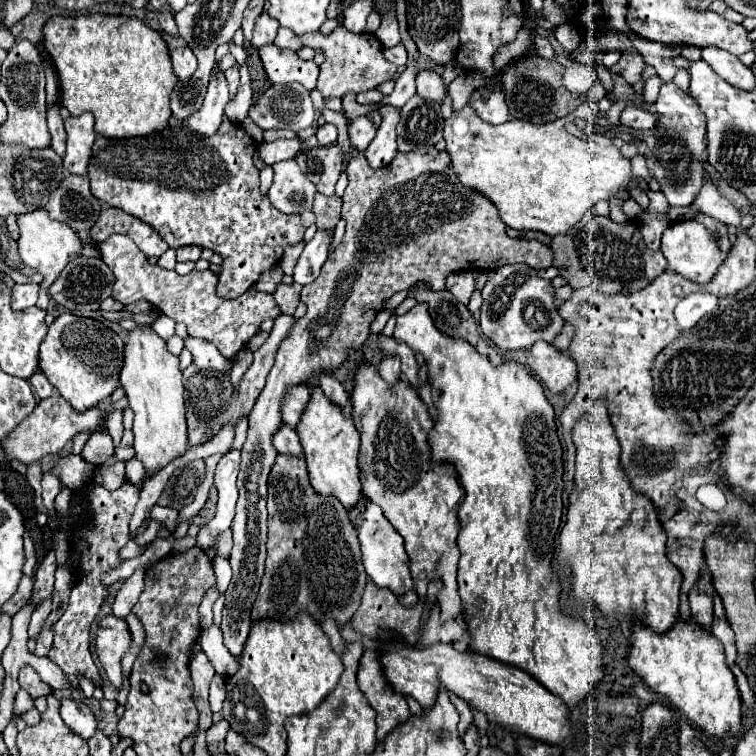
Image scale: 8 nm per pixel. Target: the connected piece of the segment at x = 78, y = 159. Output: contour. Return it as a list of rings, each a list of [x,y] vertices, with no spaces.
[[[83,113],[79,117],[65,119],[67,131],[67,151],[63,155],[63,167],[69,173],[85,175],[87,165],[91,159],[91,149],[95,143],[95,129],[93,129],[93,115]]]

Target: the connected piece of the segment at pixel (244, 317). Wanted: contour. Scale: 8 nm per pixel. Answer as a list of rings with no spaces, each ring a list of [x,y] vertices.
[[[111,235],[105,243],[99,243],[101,259],[111,267],[117,281],[113,287],[113,297],[125,305],[135,301],[147,301],[165,317],[171,317],[177,323],[185,323],[191,337],[201,337],[213,343],[219,353],[235,363],[235,357],[241,349],[247,347],[249,339],[259,333],[261,323],[267,319],[275,319],[281,315],[281,309],[275,305],[273,295],[261,293],[255,287],[247,289],[237,299],[219,299],[215,295],[215,285],[219,281],[219,273],[191,271],[189,275],[177,275],[175,271],[161,269],[159,265],[151,265],[147,257],[137,249],[137,245],[125,235]]]

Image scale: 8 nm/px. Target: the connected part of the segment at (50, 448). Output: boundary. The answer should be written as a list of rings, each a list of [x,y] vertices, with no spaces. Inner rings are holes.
[[[55,393],[51,399],[47,397],[47,401],[37,403],[31,417],[25,417],[25,421],[21,421],[11,431],[11,435],[7,439],[3,439],[3,447],[5,447],[3,461],[19,459],[23,463],[33,463],[49,453],[61,451],[65,447],[65,443],[69,439],[73,439],[77,433],[93,433],[101,423],[105,423],[105,415],[99,411],[99,407],[79,413],[79,411],[73,411],[73,407],[59,393]]]

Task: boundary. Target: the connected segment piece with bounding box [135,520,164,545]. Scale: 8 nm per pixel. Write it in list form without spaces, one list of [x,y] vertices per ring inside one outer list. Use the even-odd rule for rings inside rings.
[[[156,520],[151,521],[147,530],[143,534],[138,535],[135,539],[135,542],[138,545],[144,545],[149,541],[153,541],[157,537],[158,531],[161,526],[164,526],[162,522]]]

